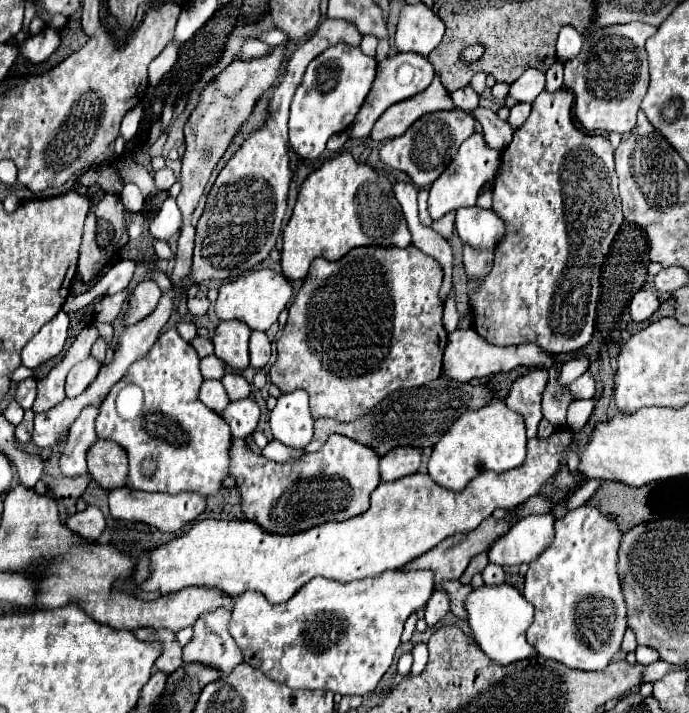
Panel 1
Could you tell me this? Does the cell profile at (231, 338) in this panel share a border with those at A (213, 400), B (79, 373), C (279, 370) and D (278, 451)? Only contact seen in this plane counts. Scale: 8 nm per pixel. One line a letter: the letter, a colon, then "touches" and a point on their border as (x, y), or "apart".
A: apart
B: apart
C: apart
D: apart

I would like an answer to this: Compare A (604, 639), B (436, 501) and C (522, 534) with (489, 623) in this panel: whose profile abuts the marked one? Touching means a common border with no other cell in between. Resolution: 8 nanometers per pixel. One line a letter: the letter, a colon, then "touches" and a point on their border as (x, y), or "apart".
A: touches (532, 621)
B: apart
C: apart

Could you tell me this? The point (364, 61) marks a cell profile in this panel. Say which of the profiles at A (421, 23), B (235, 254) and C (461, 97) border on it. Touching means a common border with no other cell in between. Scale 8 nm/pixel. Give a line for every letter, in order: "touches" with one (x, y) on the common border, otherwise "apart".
A: apart
B: touches (296, 89)
C: apart

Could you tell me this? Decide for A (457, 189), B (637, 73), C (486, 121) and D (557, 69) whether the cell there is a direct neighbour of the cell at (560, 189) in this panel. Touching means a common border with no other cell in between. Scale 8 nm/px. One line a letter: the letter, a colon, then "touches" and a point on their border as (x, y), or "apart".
A: touches (497, 169)
B: touches (573, 99)
C: touches (509, 142)
D: touches (554, 91)

